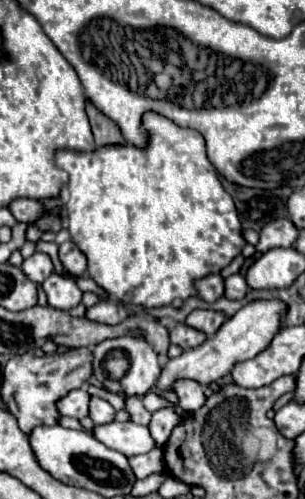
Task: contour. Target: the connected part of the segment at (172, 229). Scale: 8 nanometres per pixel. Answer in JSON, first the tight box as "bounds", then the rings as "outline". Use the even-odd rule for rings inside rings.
{"bounds":[55,111,245,309],"outline":[[[145,111],[141,125],[149,137],[147,147],[129,143],[101,145],[89,153],[59,149],[55,163],[69,173],[69,201],[65,203],[69,235],[85,253],[91,279],[121,303],[153,309],[195,295],[193,281],[227,267],[245,247],[245,239],[241,237],[233,199],[223,189],[215,167],[207,159],[203,135],[195,129],[179,127],[155,111]]]}

